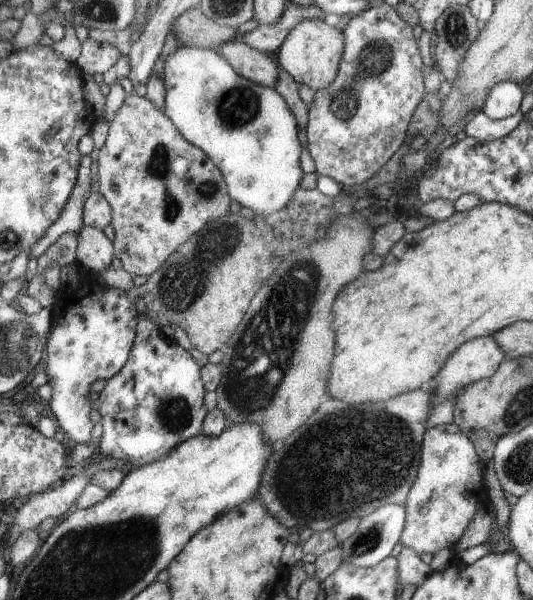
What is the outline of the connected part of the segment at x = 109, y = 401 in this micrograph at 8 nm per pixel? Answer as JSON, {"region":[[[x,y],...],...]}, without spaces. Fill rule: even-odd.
{"region":[[[141,315],[137,321],[136,336],[128,360],[119,373],[107,379],[107,384],[100,391],[97,399],[100,402],[98,412],[102,426],[97,452],[103,457],[125,461],[125,466],[135,469],[163,458],[184,440],[197,435],[201,420],[205,416],[205,406],[203,406],[205,393],[203,382],[199,380],[199,368],[189,356],[189,352],[177,346],[171,338],[163,336],[157,325]]]}

